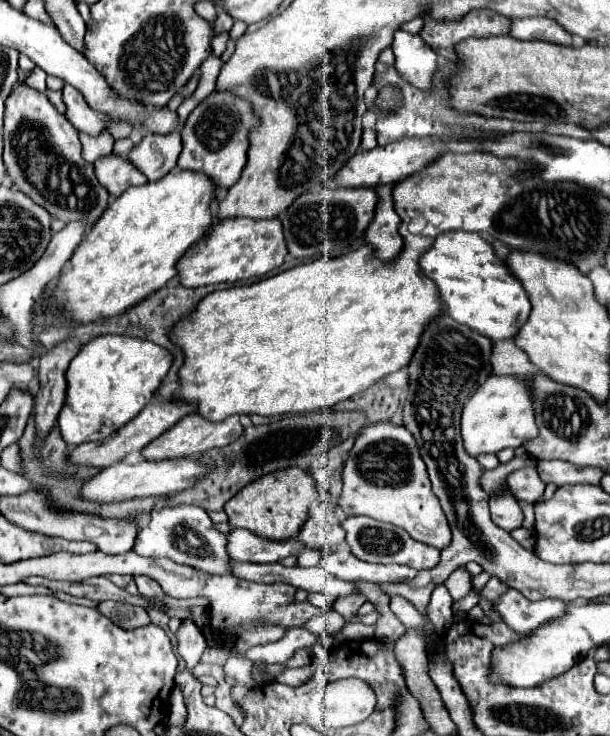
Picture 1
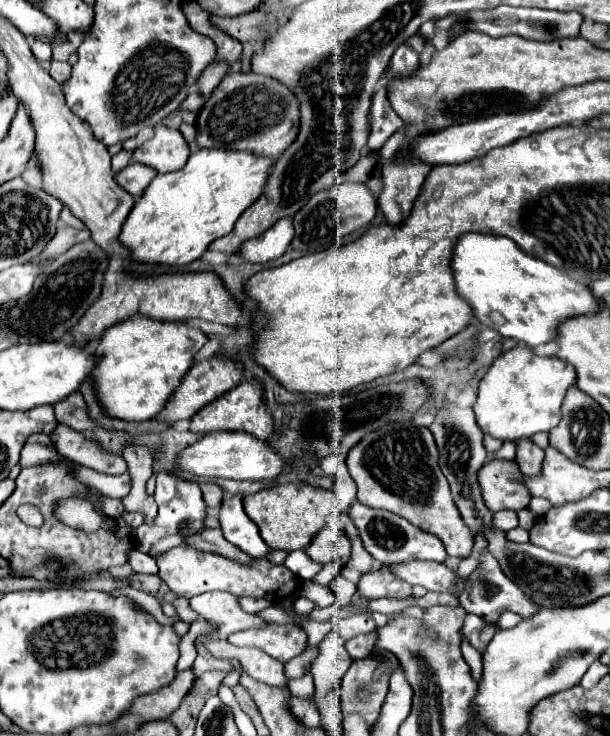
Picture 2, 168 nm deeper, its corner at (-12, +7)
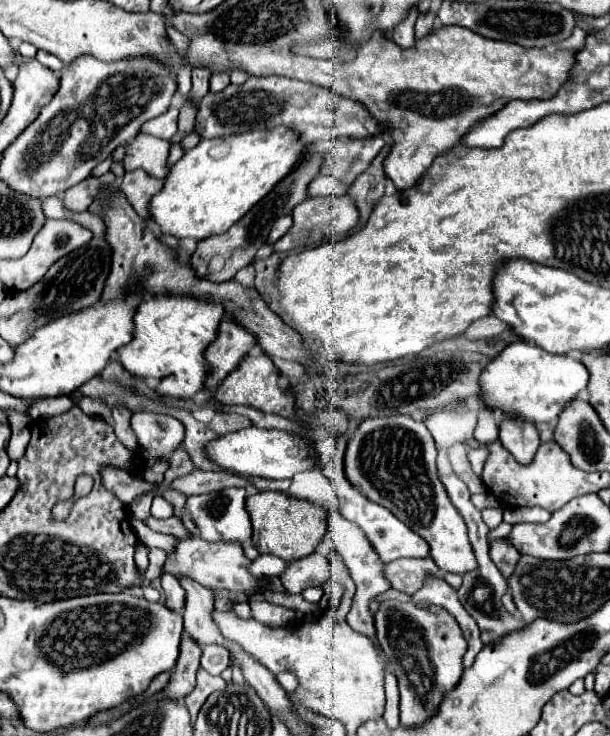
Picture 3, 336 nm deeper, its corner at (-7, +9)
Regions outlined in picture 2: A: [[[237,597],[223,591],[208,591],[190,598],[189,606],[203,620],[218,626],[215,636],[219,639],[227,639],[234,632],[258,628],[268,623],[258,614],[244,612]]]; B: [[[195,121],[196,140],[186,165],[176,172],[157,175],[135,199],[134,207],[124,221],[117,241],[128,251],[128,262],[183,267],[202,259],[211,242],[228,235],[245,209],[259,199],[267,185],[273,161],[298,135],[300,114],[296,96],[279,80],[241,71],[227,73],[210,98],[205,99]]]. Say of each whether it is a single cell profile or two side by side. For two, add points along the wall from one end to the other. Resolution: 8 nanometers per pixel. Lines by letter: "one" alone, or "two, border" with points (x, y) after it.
A: one
B: two, border (194, 146), (248, 151), (255, 155), (267, 156), (272, 161)

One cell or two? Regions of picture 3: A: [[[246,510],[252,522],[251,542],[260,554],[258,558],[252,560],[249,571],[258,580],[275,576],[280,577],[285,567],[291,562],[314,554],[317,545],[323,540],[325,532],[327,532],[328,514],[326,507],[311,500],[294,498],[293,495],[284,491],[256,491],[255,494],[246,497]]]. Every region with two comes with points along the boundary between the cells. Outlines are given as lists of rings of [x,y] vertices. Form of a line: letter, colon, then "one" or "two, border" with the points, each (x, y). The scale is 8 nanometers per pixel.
A: two, border (260, 555), (276, 555), (288, 564)

